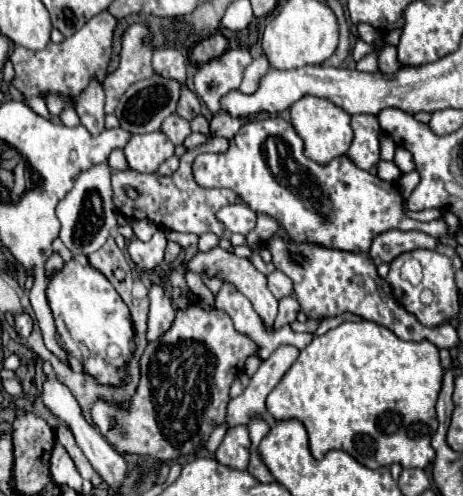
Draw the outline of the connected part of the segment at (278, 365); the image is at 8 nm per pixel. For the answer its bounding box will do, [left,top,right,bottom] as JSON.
[226,345,298,425]

